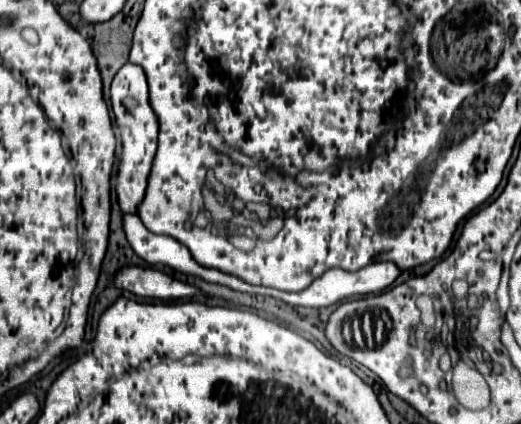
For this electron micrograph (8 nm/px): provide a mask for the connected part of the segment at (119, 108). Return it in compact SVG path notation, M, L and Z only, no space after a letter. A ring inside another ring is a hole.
M128 62L120 68L110 88L110 102L112 102L112 112L114 112L120 138L122 138L122 160L120 160L118 180L116 180L116 194L118 194L122 212L136 214L138 204L144 200L144 194L146 194L148 174L152 170L152 162L154 162L156 146L158 146L158 118L150 106L148 82L140 66Z

